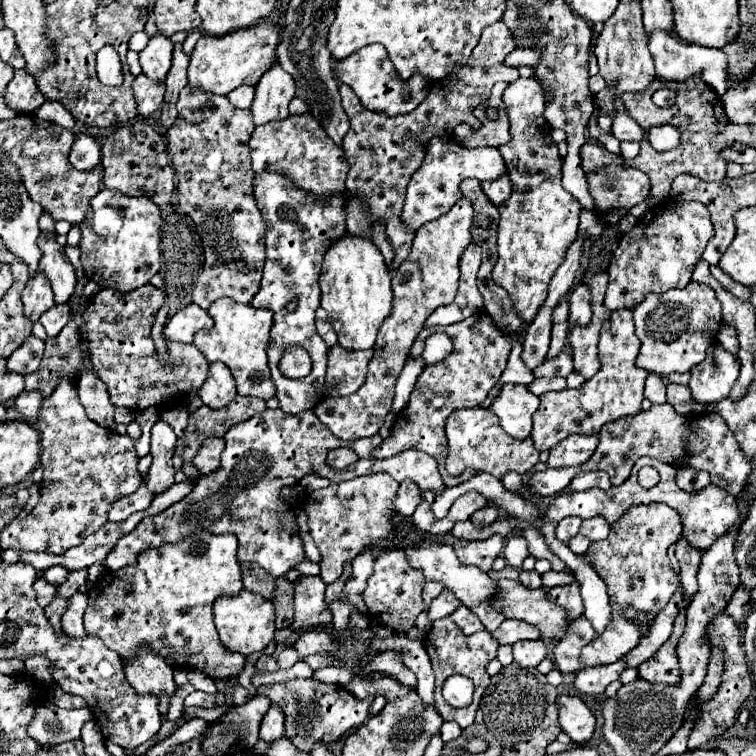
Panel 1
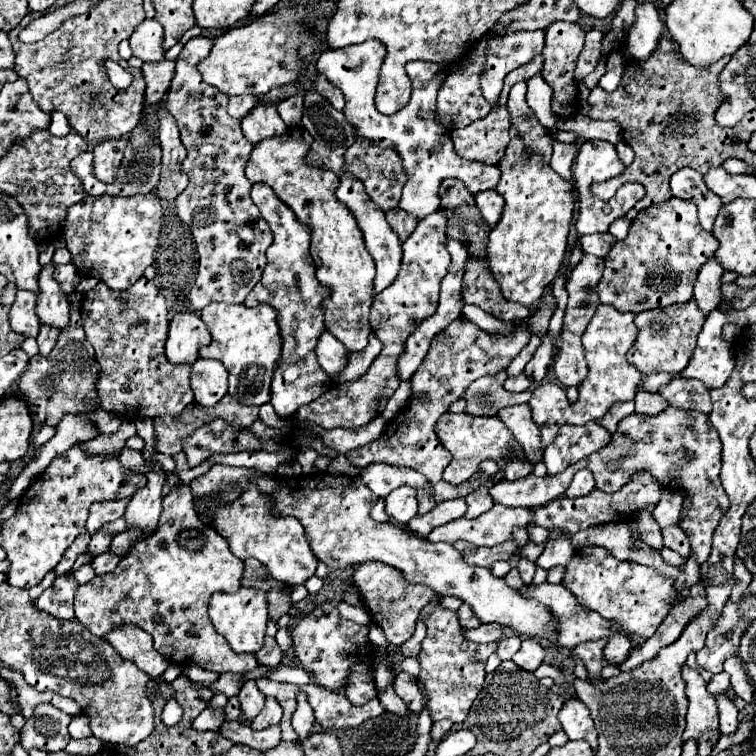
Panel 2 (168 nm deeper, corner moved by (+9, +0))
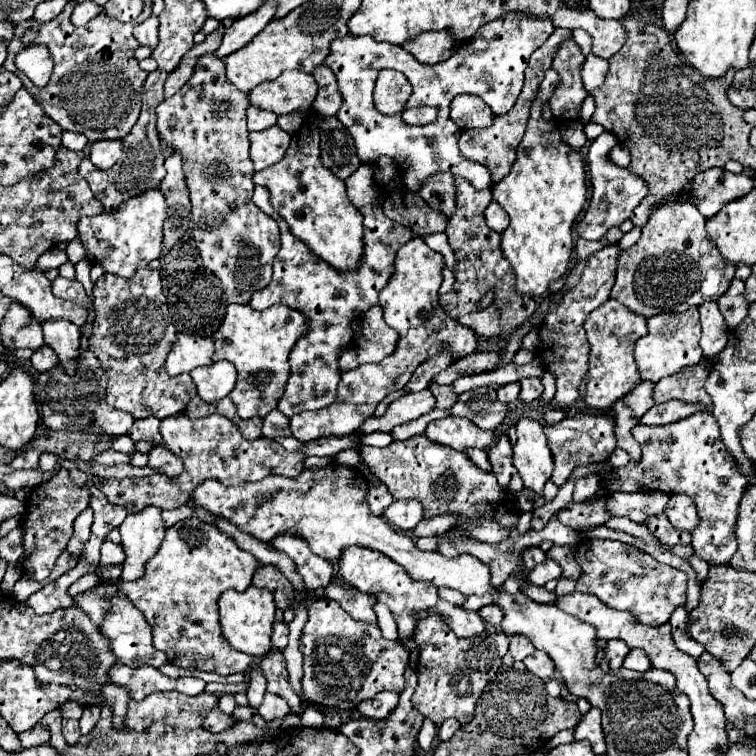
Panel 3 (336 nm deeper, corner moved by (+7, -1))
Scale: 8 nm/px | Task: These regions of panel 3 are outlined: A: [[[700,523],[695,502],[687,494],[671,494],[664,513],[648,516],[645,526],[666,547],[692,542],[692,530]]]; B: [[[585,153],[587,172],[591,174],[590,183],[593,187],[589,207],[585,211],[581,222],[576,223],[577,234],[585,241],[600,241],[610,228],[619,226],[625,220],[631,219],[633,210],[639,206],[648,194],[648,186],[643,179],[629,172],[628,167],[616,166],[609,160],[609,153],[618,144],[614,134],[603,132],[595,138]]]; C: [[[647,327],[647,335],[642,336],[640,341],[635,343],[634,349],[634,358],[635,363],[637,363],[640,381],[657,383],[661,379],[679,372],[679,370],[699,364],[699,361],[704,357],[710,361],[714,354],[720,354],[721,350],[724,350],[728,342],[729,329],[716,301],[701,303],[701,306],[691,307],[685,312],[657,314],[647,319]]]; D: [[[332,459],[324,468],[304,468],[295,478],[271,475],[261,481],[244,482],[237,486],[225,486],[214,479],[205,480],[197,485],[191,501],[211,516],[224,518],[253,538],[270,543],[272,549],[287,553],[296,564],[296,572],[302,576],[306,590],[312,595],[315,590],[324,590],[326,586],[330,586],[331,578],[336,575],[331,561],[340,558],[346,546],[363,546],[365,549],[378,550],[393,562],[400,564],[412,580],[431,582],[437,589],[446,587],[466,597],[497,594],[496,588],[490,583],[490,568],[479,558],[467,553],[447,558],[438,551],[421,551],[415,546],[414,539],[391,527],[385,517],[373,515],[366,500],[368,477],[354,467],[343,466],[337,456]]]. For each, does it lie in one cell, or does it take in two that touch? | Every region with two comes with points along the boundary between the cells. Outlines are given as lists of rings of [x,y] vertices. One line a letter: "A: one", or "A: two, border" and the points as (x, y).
A: two, border (663, 513), (675, 527), (691, 533)
B: one
C: two, border (698, 307), (697, 314), (701, 327), (699, 345), (704, 356)
D: two, border (269, 542), (278, 534), (291, 533), (302, 537), (314, 553), (330, 561)

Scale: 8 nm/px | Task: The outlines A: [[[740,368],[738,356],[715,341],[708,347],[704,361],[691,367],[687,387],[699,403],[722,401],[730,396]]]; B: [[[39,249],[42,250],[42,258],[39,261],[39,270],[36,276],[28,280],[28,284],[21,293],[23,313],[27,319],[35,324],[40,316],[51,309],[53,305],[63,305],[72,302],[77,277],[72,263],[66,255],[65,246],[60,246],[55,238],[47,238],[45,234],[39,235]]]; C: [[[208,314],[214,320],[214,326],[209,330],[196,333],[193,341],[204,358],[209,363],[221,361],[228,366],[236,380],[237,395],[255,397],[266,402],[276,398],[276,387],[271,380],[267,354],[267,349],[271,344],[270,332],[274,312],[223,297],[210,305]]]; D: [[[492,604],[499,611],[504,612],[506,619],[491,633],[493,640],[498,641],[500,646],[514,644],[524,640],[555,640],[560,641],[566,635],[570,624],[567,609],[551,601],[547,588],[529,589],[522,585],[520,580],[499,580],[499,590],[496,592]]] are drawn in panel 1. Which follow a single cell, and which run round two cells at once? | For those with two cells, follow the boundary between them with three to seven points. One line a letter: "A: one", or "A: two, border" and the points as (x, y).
A: one
B: two, border (39, 269), (52, 289), (55, 304)
C: one
D: two, border (507, 618), (523, 619), (533, 624), (542, 638)

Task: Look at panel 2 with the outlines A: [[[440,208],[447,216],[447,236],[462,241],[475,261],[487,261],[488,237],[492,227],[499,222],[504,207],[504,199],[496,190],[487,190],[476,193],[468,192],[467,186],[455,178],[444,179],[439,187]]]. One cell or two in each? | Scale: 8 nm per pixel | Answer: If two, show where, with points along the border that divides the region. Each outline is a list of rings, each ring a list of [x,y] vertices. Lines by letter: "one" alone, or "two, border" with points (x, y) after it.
A: two, border (474, 196), (474, 202), (479, 213), (491, 227)

